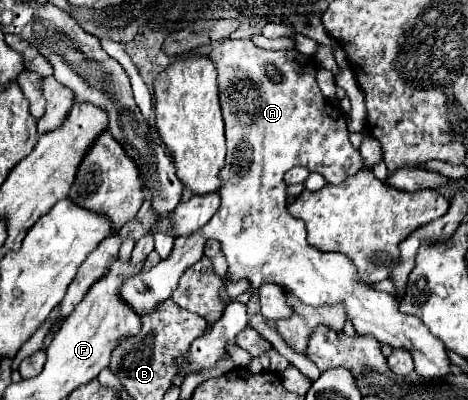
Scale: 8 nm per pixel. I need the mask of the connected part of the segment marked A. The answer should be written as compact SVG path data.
M224 39L222 43L214 45L214 49L208 55L212 63L216 63L218 71L218 87L220 87L220 107L226 123L226 143L228 143L228 155L226 155L226 167L222 169L222 205L216 211L216 215L198 231L190 233L188 237L178 237L174 241L172 255L164 261L160 261L150 271L142 271L122 285L120 295L134 307L138 315L152 311L158 303L166 301L174 287L178 285L178 279L182 273L202 259L204 243L208 239L216 239L222 245L222 253L228 261L228 273L230 281L236 283L240 279L248 279L256 289L262 283L276 283L284 287L286 291L292 291L302 303L312 307L322 305L336 305L344 303L346 315L352 319L356 333L360 335L374 335L380 343L386 343L394 349L406 349L412 353L416 373L426 381L438 381L450 375L450 359L446 353L446 347L440 339L436 339L418 317L404 315L398 309L398 301L390 293L382 293L372 289L366 283L358 281L356 267L346 259L342 253L324 253L316 247L310 247L306 241L306 229L300 219L294 219L286 211L286 185L284 185L284 173L290 167L302 165L308 171L320 173L328 183L342 183L346 177L354 175L362 169L362 157L358 149L352 147L348 141L348 127L346 127L346 115L330 105L316 83L316 61L312 57L302 55L300 51L266 51L252 43L252 39Z

